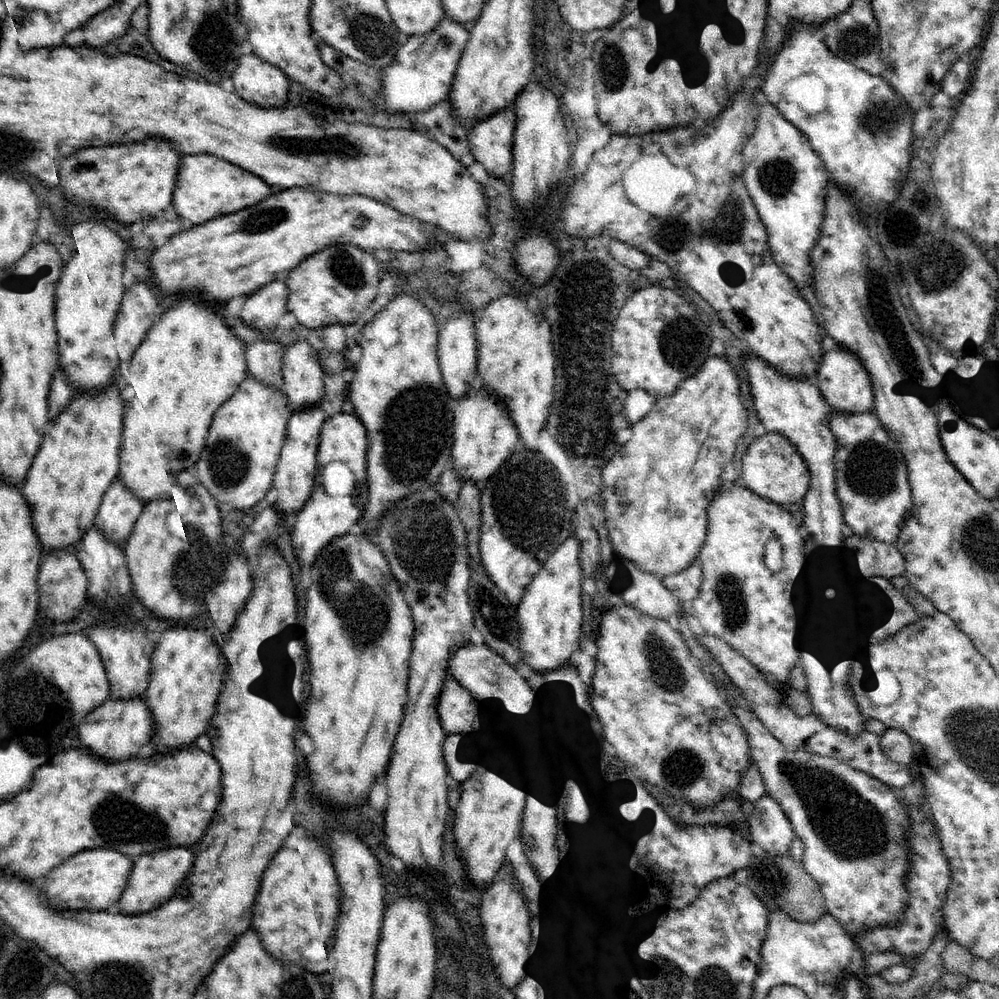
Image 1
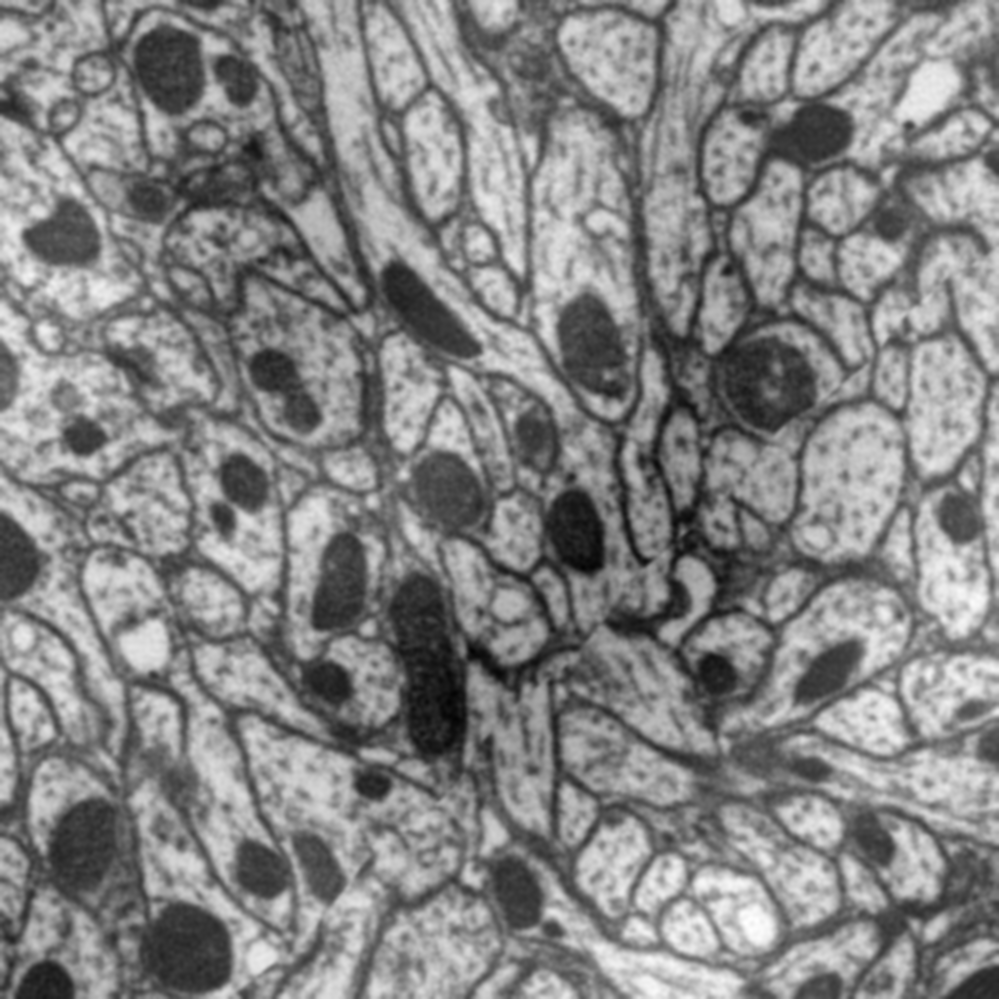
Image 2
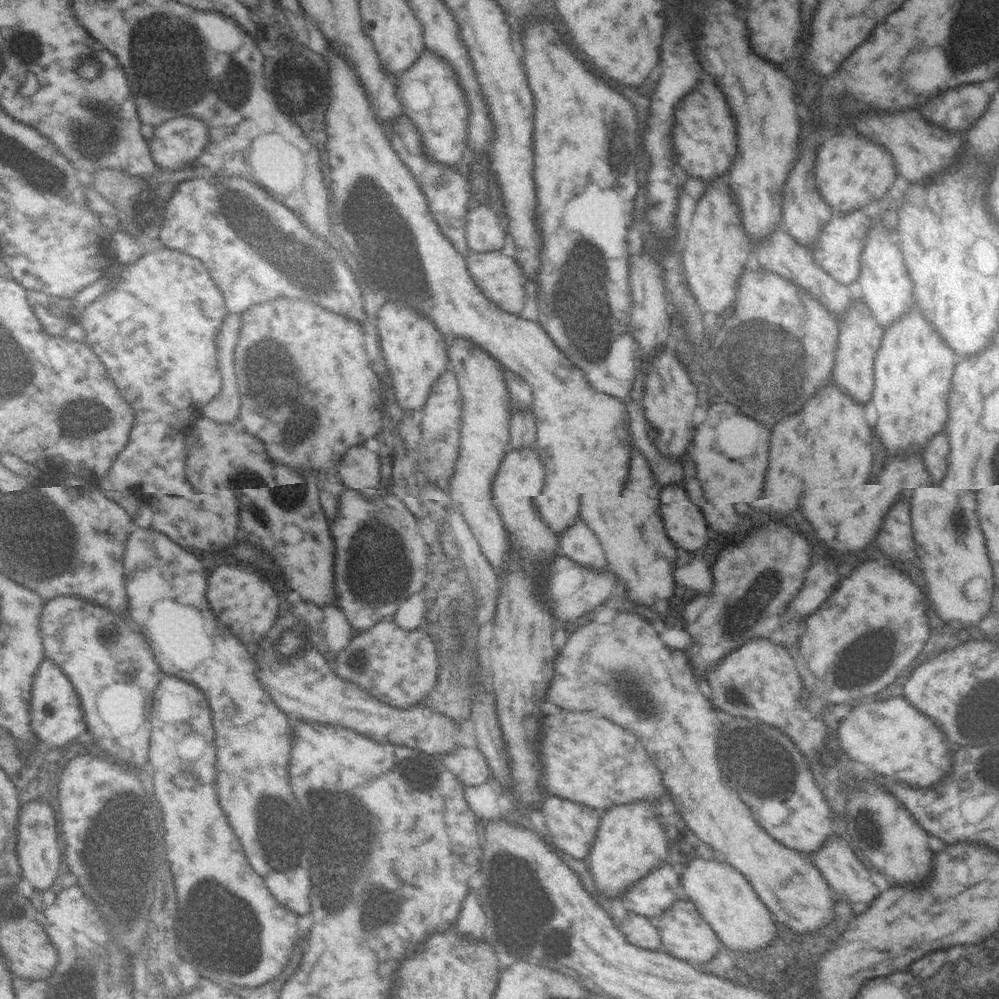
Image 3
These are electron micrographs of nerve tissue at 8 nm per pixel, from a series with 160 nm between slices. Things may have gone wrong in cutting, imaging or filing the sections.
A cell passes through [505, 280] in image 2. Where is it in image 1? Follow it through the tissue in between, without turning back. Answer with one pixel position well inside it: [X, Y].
[457, 710]

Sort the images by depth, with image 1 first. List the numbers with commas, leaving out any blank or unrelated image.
1, 2, 3

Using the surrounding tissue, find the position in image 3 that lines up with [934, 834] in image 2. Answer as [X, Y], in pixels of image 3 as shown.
[940, 848]

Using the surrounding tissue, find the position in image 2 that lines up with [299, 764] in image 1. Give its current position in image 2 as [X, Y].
[621, 203]

